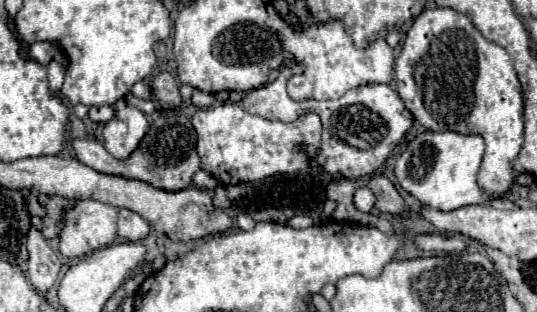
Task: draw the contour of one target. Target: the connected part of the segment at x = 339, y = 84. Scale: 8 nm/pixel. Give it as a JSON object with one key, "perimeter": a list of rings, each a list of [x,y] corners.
{"perimeter":[[[330,20],[326,24],[314,24],[306,32],[302,32],[296,60],[304,64],[306,70],[300,76],[292,76],[288,82],[288,92],[294,100],[338,98],[350,88],[362,84],[372,84],[372,82],[390,84],[394,70],[394,50],[384,40],[376,40],[368,48],[356,50],[352,38],[344,32],[342,22],[338,20]]]}

